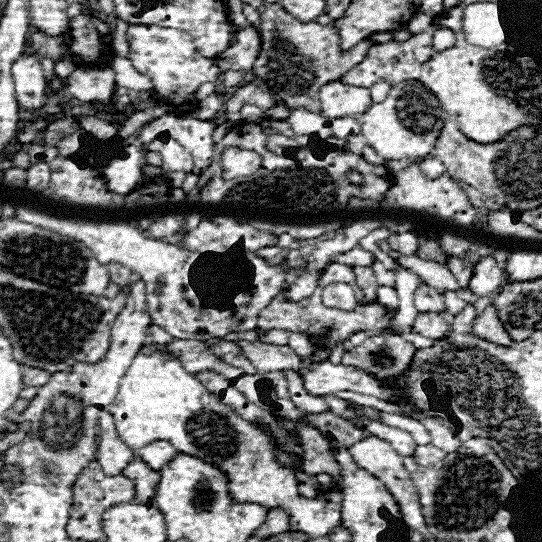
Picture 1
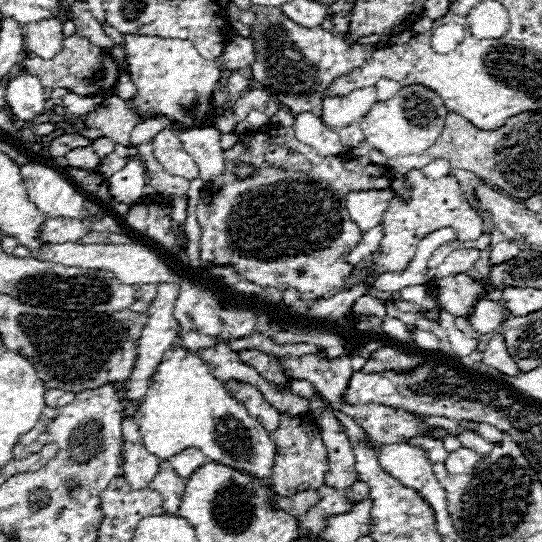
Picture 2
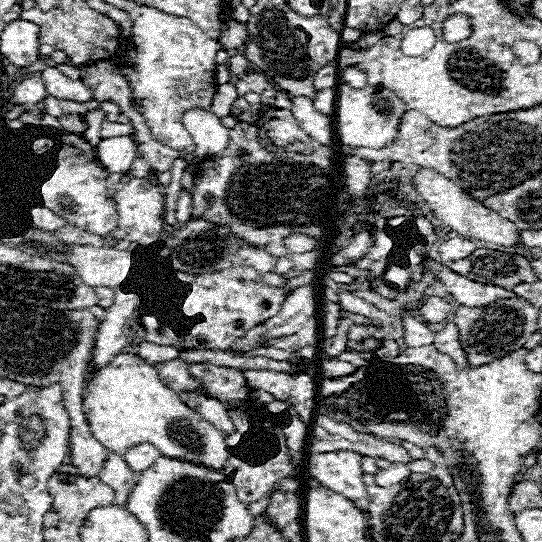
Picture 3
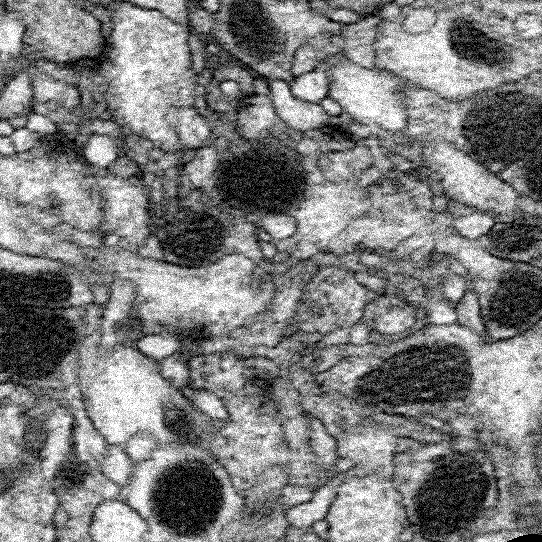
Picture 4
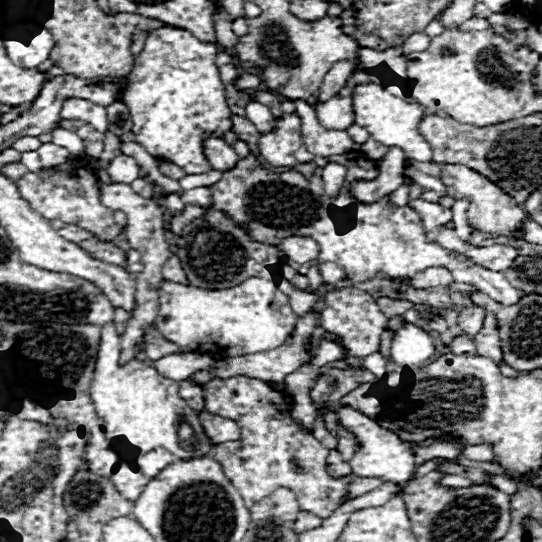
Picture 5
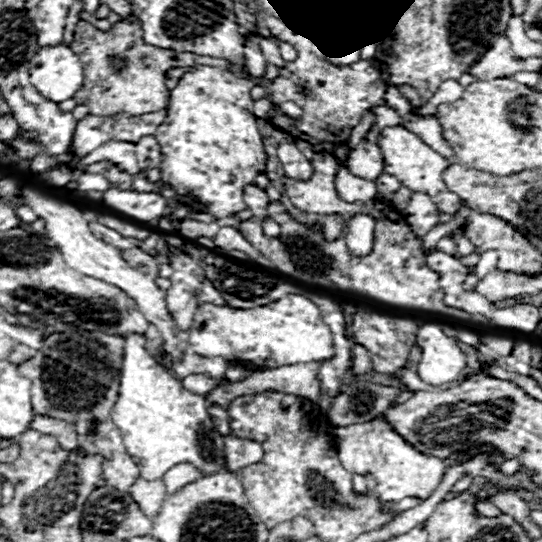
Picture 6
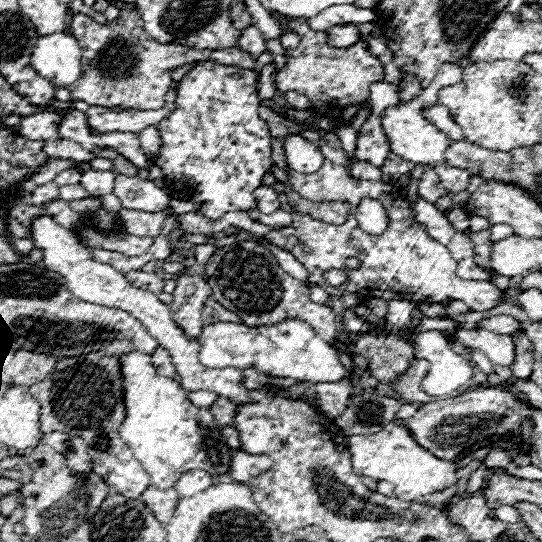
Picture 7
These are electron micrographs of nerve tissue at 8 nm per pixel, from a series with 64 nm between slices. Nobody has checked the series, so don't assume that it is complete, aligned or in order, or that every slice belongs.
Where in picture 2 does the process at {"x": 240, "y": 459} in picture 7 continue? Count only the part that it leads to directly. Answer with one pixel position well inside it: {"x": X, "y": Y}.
{"x": 256, "y": 403}

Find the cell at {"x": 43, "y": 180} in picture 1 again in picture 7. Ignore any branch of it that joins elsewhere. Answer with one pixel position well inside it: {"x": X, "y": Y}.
{"x": 98, "y": 183}

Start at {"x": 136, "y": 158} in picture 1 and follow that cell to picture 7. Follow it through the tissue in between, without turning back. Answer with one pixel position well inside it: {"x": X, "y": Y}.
{"x": 135, "y": 195}

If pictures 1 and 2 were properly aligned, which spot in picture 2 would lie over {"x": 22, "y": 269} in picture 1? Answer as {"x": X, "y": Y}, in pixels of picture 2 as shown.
{"x": 42, "y": 298}

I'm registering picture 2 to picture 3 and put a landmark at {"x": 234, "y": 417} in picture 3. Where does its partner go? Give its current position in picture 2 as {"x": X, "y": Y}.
{"x": 276, "y": 410}

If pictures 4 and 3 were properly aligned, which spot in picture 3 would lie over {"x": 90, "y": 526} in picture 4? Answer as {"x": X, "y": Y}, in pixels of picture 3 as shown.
{"x": 81, "y": 529}

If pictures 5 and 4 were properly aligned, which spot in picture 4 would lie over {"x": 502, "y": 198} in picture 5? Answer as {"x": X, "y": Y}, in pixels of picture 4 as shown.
{"x": 478, "y": 166}

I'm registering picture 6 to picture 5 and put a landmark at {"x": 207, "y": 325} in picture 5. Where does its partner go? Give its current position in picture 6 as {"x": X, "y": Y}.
{"x": 237, "y": 340}

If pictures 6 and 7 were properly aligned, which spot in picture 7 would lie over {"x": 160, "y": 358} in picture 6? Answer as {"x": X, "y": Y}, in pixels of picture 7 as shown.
{"x": 166, "y": 374}

